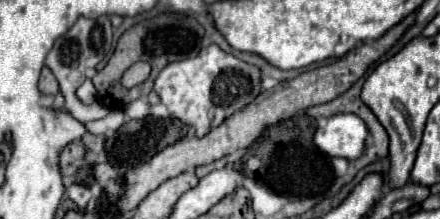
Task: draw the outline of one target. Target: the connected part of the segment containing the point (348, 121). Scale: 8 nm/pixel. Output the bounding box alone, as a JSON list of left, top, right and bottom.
[315,114,367,160]

